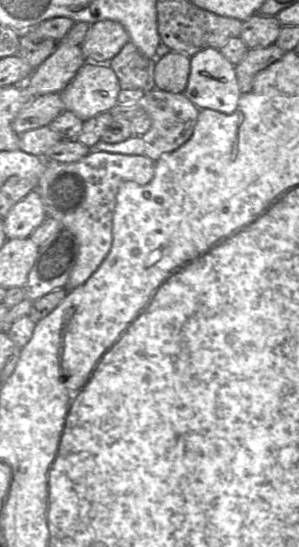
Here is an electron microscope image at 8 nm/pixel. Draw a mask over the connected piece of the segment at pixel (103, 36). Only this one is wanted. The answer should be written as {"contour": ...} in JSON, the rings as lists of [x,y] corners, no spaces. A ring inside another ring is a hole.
{"contour":[[[103,20],[90,25],[81,48],[87,62],[109,64],[129,41],[122,24]]]}

